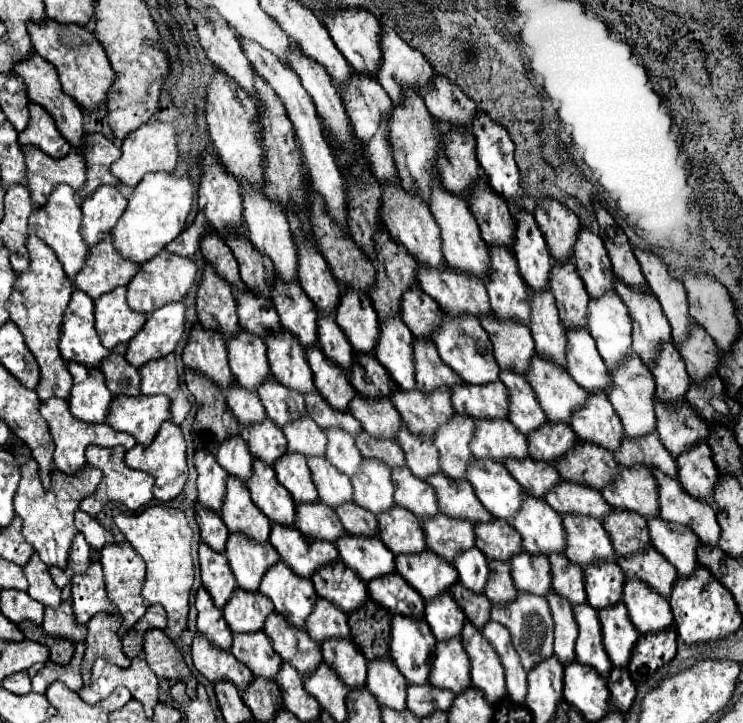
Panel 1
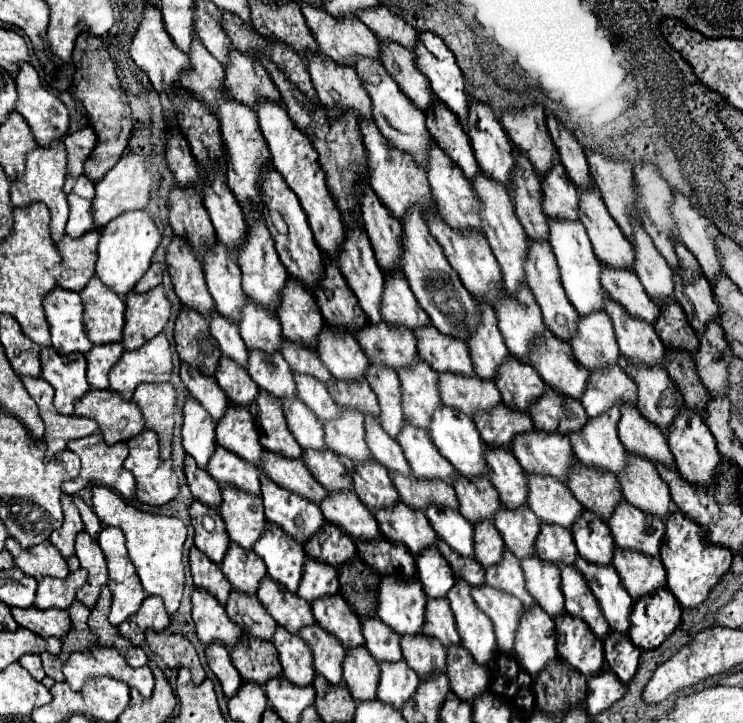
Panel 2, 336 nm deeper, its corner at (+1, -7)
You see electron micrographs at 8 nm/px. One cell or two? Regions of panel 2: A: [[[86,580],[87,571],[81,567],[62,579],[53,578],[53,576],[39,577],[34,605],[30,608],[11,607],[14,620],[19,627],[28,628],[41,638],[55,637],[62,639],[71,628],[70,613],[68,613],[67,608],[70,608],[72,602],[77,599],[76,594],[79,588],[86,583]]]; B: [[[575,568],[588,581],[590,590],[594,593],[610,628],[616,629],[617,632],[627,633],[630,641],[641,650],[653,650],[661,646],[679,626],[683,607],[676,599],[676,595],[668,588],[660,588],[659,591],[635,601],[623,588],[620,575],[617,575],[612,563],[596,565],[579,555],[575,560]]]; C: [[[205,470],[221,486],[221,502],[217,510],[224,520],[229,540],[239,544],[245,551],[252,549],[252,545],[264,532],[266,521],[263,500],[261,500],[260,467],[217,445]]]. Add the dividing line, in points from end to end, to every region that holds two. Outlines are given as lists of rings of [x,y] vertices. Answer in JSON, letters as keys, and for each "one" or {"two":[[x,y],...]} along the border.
{"A":{"two":[[34,606],[42,609],[60,607],[66,610]]},"B":{"two":[[634,600],[631,604],[627,633]]},"C":{"two":[[221,486],[229,484],[249,491],[252,494],[260,495]]}}

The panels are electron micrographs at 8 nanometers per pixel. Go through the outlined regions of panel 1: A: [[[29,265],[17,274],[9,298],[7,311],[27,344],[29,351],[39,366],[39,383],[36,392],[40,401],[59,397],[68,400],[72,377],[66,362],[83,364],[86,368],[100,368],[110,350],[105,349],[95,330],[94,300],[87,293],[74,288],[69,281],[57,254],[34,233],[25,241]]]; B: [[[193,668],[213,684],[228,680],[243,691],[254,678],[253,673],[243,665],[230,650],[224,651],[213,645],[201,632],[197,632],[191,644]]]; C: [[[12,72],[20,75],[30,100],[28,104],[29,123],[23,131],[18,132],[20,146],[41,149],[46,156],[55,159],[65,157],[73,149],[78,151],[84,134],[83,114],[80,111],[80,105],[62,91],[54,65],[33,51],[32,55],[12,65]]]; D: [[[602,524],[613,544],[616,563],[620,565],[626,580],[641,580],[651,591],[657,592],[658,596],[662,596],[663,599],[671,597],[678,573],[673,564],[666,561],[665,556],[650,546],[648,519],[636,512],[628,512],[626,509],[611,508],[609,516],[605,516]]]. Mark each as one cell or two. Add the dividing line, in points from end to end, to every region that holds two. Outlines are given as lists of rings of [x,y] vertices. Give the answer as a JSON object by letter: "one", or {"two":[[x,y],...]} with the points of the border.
{"A":{"two":[[74,288],[63,309],[58,334],[58,352],[66,361]]},"B":"one","C":{"two":[[30,100],[38,103],[49,114],[58,131],[73,148]]},"D":{"two":[[650,546],[641,551],[633,552],[630,555],[618,556],[616,558]]}}

